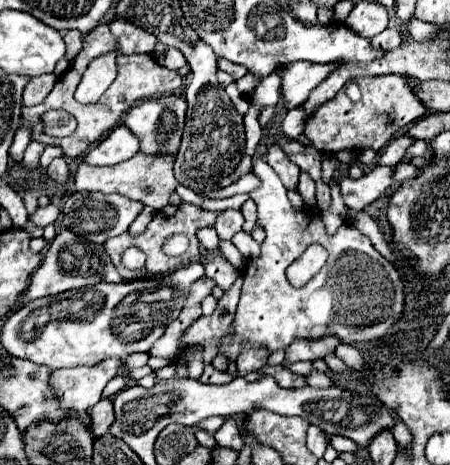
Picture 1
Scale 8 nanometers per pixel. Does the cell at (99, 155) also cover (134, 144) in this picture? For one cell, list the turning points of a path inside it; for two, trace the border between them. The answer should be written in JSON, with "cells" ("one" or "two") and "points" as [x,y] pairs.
{"cells":"one","points":[[110,159]]}

